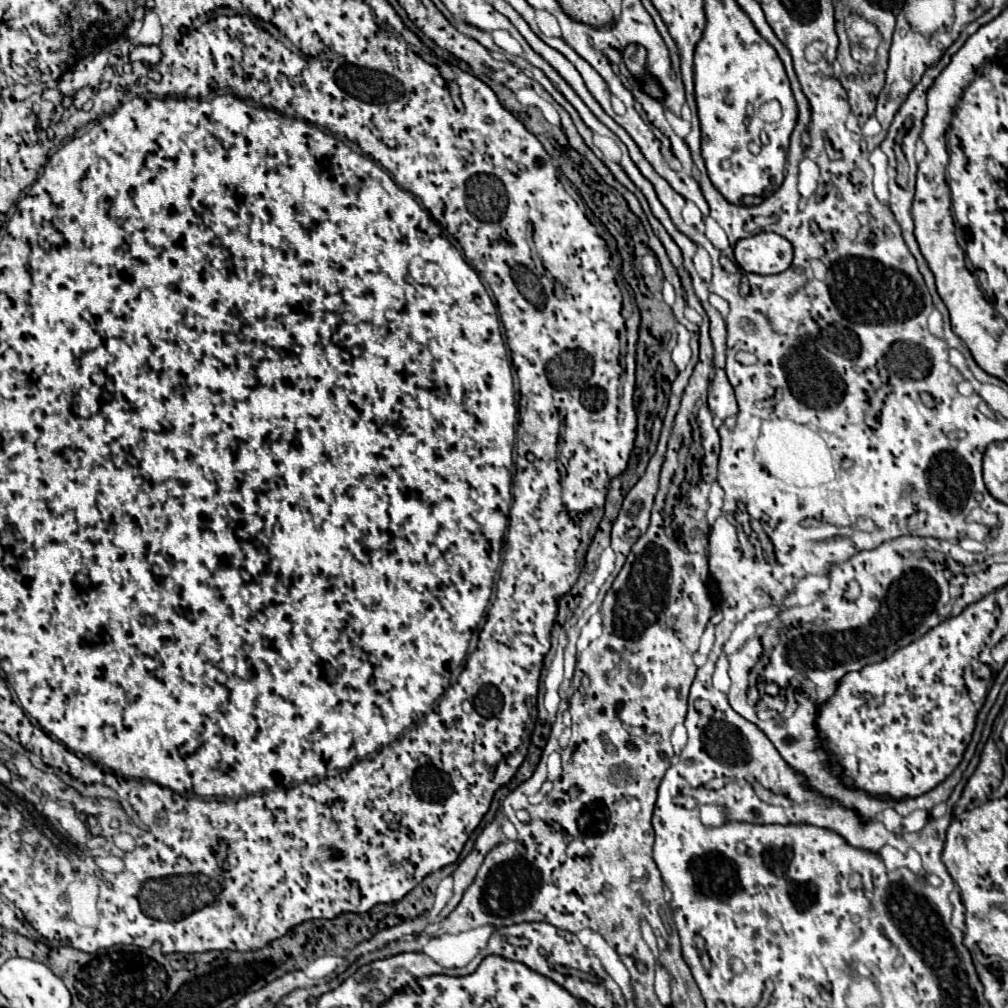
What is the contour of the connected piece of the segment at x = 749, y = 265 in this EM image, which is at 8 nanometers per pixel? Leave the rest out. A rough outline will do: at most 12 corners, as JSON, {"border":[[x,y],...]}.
{"border":[[777,233],[739,239],[734,260],[747,273],[791,265],[793,247]]}

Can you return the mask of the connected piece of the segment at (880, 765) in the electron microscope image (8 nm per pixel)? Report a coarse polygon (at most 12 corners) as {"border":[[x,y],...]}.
{"border":[[995,593],[841,677],[817,709],[843,787],[881,801],[945,781],[979,703],[963,647]]}

